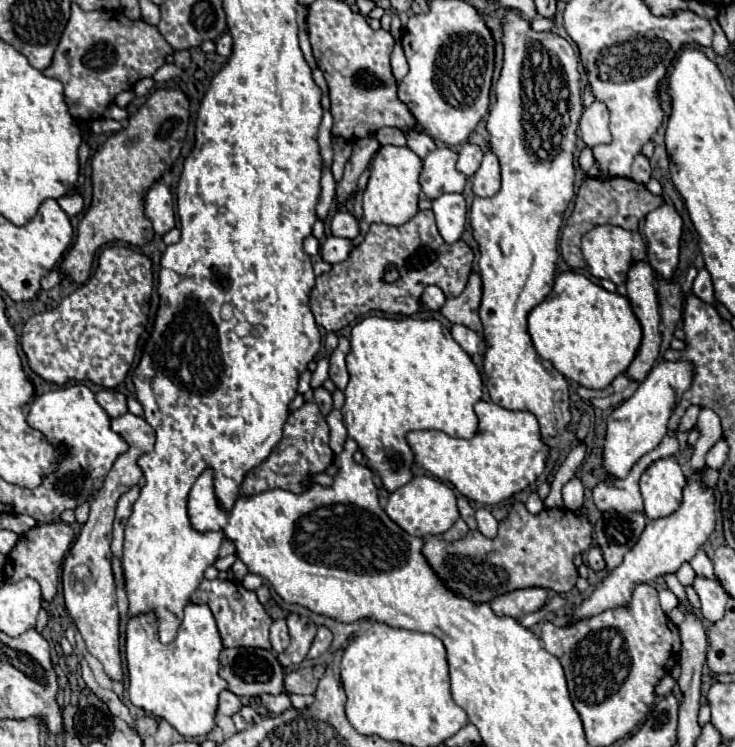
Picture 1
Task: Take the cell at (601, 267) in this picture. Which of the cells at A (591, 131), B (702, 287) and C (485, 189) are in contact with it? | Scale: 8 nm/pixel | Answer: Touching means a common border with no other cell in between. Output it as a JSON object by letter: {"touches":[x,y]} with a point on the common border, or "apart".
{"A":"apart","B":"apart","C":"apart"}

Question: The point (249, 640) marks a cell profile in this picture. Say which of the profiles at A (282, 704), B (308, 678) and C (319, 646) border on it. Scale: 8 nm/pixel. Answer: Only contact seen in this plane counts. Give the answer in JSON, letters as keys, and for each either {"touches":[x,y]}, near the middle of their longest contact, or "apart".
{"A":"apart","B":"apart","C":"apart"}

